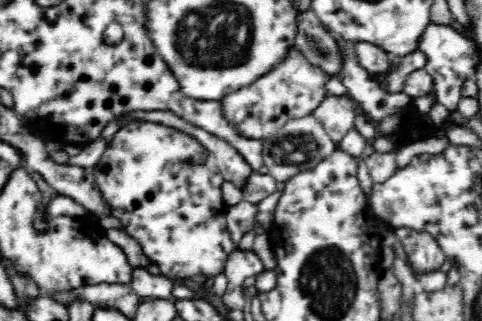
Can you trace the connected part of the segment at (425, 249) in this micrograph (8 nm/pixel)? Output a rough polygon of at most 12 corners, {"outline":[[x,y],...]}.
{"outline":[[394,230],[416,273],[440,270],[447,257],[431,233]]}

